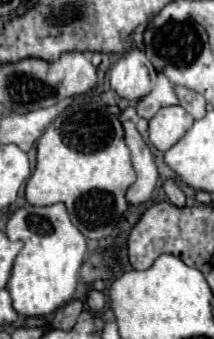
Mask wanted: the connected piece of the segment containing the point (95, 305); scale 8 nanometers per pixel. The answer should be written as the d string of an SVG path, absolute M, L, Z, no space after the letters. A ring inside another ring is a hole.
M90 290L86 304L88 304L88 310L90 310L92 314L98 314L98 312L104 308L104 292Z

